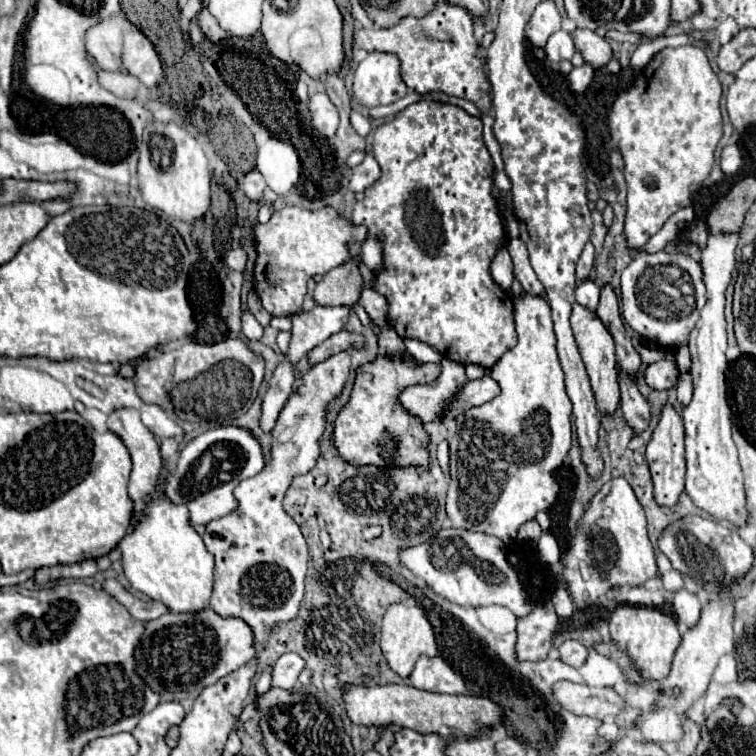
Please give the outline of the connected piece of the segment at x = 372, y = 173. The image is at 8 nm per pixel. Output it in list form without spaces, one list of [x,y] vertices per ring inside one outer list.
[[[365,154],[365,160],[353,168],[347,170],[347,180],[349,180],[349,190],[357,192],[365,192],[367,188],[371,188],[381,176],[381,168],[377,164],[377,160],[371,154]]]

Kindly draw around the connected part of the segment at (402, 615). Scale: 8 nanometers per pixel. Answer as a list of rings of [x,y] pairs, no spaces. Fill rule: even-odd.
[[[403,602],[391,604],[383,616],[381,634],[383,634],[383,638],[381,638],[383,656],[387,658],[387,664],[391,666],[391,670],[403,678],[407,678],[411,674],[411,668],[415,666],[415,660],[421,654],[427,654],[427,656],[437,654],[435,632],[433,632],[429,618],[427,618],[427,610],[421,604],[413,604],[413,606],[403,604]]]

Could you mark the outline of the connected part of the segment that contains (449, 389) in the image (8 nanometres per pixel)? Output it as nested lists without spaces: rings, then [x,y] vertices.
[[[443,358],[441,376],[435,382],[411,386],[401,392],[399,400],[403,408],[407,408],[407,412],[419,416],[425,424],[439,422],[445,416],[451,400],[463,390],[465,384],[467,384],[465,366],[455,364],[449,358]]]

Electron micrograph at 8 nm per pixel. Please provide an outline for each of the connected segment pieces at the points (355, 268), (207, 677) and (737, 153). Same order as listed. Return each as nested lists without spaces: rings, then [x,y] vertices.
[[[349,256],[347,262],[333,268],[317,284],[313,298],[321,306],[339,306],[359,302],[363,290],[363,278],[359,272],[359,260]]]
[[[207,606],[199,612],[167,612],[147,622],[139,648],[135,650],[135,660],[137,672],[155,692],[199,692],[245,666],[255,654],[253,628],[241,618],[223,618]]]
[[[727,144],[721,152],[721,168],[727,176],[733,176],[741,166],[741,148],[737,144]]]

